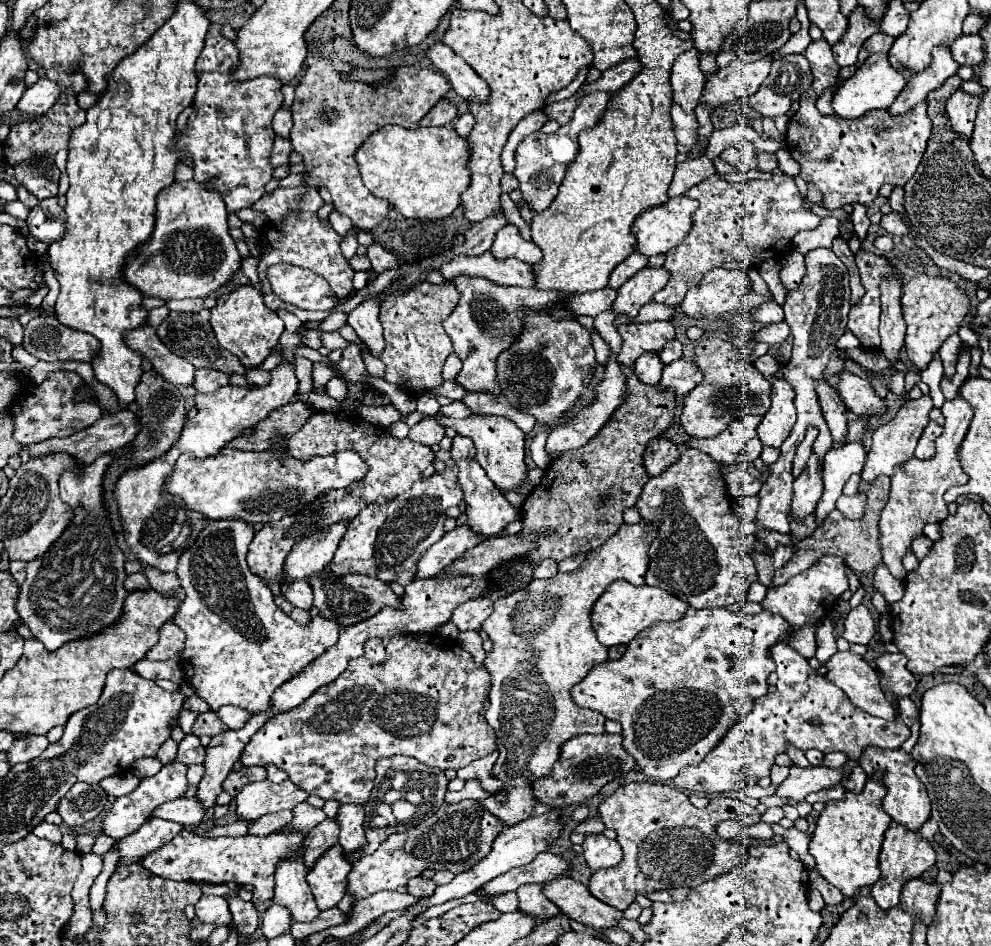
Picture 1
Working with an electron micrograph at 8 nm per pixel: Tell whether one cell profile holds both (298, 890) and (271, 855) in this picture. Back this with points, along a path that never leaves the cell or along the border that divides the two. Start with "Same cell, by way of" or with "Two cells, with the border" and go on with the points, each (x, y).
Two cells, with the border (272, 903), (274, 894), (275, 874), (278, 865), (282, 861), (291, 859), (293, 856), (295, 856), (295, 854), (302, 854)

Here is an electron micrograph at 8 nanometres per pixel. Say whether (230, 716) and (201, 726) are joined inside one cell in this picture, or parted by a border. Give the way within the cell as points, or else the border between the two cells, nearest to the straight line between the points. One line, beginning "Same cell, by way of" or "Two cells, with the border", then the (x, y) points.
Two cells, with the border (216, 712), (216, 715), (218, 715), (220, 721), (222, 721), (222, 723), (224, 723), (224, 725), (228, 727), (228, 729)

